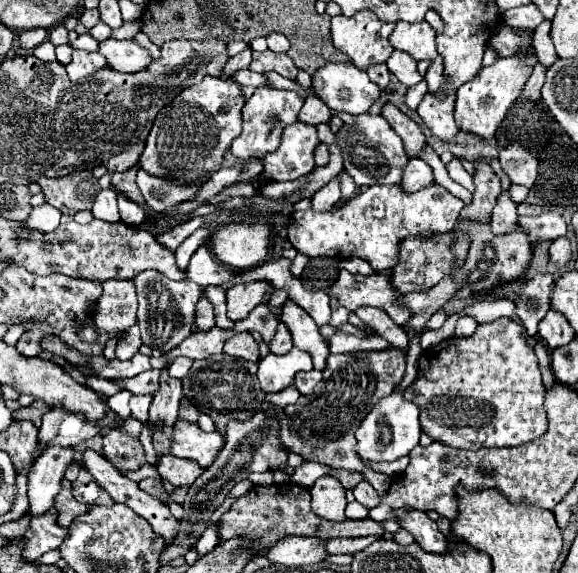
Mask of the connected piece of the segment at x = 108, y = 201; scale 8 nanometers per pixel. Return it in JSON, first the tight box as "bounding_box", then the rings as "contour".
{"bounding_box":[94,188,120,222],"contour":[[[112,188],[100,190],[100,194],[96,196],[96,202],[94,202],[94,218],[106,220],[106,222],[118,222],[120,220],[118,206],[116,206],[116,192]]]}

